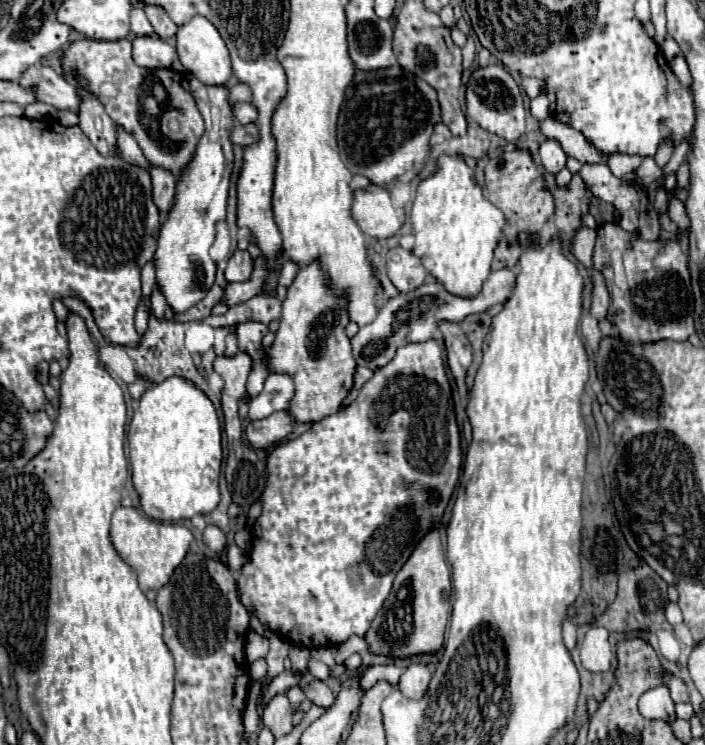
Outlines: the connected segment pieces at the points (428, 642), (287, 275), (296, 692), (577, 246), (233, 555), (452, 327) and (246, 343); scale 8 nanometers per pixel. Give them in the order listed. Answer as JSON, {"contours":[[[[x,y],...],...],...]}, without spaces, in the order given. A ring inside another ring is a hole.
{"contours":[[[[434,528],[418,542],[418,548],[414,548],[406,564],[396,574],[382,612],[376,614],[370,630],[366,632],[368,648],[376,654],[390,654],[398,658],[436,652],[442,646],[450,612],[450,570],[446,566],[440,534]]],[[[286,258],[286,262],[284,262],[284,266],[282,266],[282,270],[280,270],[280,276],[278,276],[278,282],[280,284],[284,284],[284,286],[288,286],[292,280],[294,280],[294,276],[296,276],[296,272],[298,272],[298,264],[294,262],[294,260],[290,260],[290,258]]],[[[294,686],[294,688],[290,688],[288,690],[288,700],[290,700],[290,706],[292,706],[292,712],[298,712],[300,710],[300,704],[304,702],[304,692],[302,692],[302,688],[298,688],[298,686]]],[[[582,226],[582,228],[576,232],[574,242],[572,242],[572,246],[570,246],[570,252],[572,252],[572,254],[576,256],[576,260],[578,260],[582,266],[586,266],[586,268],[592,266],[594,240],[596,240],[596,232],[590,230],[590,228],[586,228],[586,226]]],[[[236,544],[229,545],[226,548],[226,553],[227,553],[227,565],[229,569],[233,573],[238,572],[247,561],[245,553]]],[[[438,322],[438,330],[442,334],[442,340],[444,340],[444,346],[446,346],[446,356],[448,356],[448,366],[450,366],[450,372],[458,384],[458,390],[460,390],[460,396],[466,398],[468,396],[468,390],[466,390],[466,384],[464,384],[464,376],[466,376],[466,370],[472,362],[472,350],[470,350],[470,342],[466,338],[466,334],[462,332],[462,328],[454,322]]],[[[248,320],[248,322],[238,324],[236,336],[238,336],[240,350],[248,352],[254,360],[260,360],[260,344],[268,332],[270,332],[268,326],[262,322],[256,322],[256,320]]]]}

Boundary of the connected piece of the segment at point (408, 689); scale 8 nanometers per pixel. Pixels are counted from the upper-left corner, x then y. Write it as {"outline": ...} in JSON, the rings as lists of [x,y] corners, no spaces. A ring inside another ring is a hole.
{"outline":[[[420,662],[410,664],[400,676],[398,690],[408,698],[422,698],[434,674],[434,668],[436,668],[434,664],[420,664]]]}

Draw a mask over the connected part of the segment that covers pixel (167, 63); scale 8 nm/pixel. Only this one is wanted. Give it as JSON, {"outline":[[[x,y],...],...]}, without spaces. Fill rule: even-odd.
{"outline":[[[140,36],[132,40],[134,62],[144,68],[172,68],[178,58],[176,48],[158,36]]]}

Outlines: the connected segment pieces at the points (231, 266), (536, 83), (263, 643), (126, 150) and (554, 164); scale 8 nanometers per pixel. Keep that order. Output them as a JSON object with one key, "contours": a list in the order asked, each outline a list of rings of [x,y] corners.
{"contours":[[[[236,250],[226,266],[226,280],[228,282],[244,282],[248,280],[250,272],[252,272],[254,260],[250,258],[250,254],[246,250]]],[[[522,78],[522,88],[530,98],[536,98],[542,92],[542,82],[536,78]]],[[[250,632],[246,638],[246,658],[254,662],[258,658],[266,658],[266,654],[268,654],[268,638],[258,636],[256,632]]],[[[118,128],[118,146],[120,146],[120,154],[126,156],[126,160],[130,160],[130,164],[138,164],[140,168],[150,170],[150,162],[146,160],[144,152],[138,148],[138,142],[122,128]]],[[[546,140],[540,144],[540,164],[548,174],[558,174],[562,168],[566,168],[566,154],[558,142]]]]}

